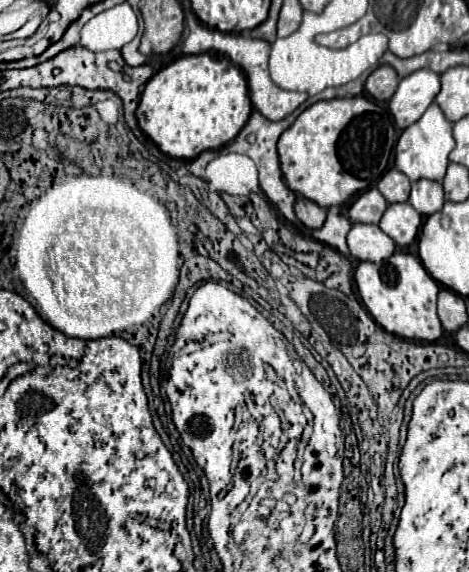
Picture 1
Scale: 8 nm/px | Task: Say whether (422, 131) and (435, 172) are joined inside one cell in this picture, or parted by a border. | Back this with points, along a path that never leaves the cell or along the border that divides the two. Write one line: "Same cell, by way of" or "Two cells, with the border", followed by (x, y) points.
Same cell, by way of (434, 149)

